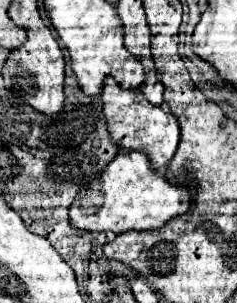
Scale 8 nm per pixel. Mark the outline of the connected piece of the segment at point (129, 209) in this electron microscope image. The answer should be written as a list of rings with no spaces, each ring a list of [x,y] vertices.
[[[140,151],[118,153],[114,161],[82,190],[70,205],[70,223],[82,231],[114,231],[116,235],[130,229],[160,229],[170,219],[190,207],[190,193],[184,187],[170,185],[162,175],[150,169],[150,161]]]

